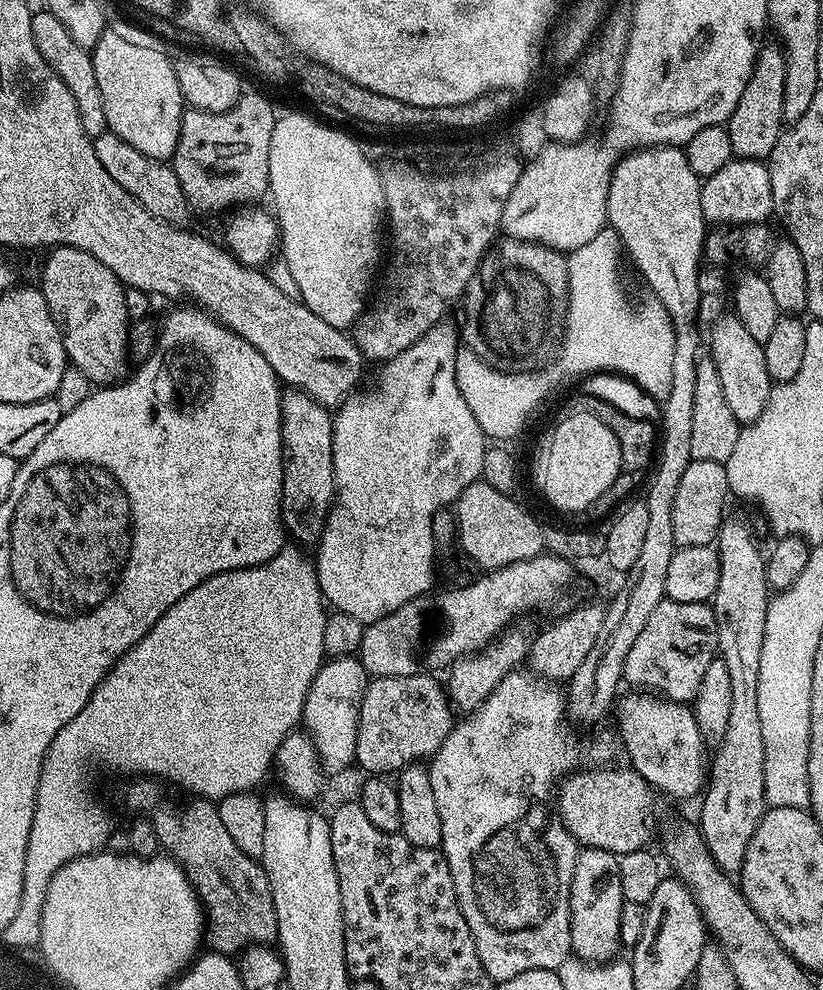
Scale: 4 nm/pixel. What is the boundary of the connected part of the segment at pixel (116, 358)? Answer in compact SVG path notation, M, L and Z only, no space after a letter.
M57 246L47 256L38 287L56 323L62 326L64 349L71 367L82 370L96 386L112 386L123 381L130 361L125 285L110 266L102 266L98 258L77 248Z

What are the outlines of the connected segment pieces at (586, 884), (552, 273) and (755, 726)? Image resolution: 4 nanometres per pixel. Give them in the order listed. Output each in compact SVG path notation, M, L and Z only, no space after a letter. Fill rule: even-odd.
M584 848L577 851L574 878L570 882L570 938L572 952L579 959L607 962L621 951L618 918L626 903L622 894L622 878L618 878L619 859L613 852Z
M500 238L485 252L476 273L464 287L463 343L478 358L503 372L535 372L545 367L548 359L557 355L564 334L564 319L568 317L568 261L565 253L547 248L535 240Z
M725 519L720 526L720 533L716 536L714 547L720 555L720 573L710 607L716 619L718 659L726 662L726 671L730 674L730 718L726 722L726 734L722 742L715 745L716 757L713 760L711 757L710 760L710 775L699 801L701 804L698 827L716 865L726 873L736 874L746 858L746 846L750 846L750 838L754 838L754 830L766 811L766 750L762 742L762 718L758 714L758 669L762 662L762 634L766 634L766 610L770 589L766 578L765 553L760 553L751 530L742 521Z

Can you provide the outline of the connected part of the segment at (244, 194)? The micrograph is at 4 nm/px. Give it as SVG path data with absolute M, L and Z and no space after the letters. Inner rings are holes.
M245 91L239 102L234 107L225 112L203 112L198 108L185 111L182 122L180 123L180 133L178 134L178 146L174 150L170 166L174 170L174 174L178 178L178 182L182 186L184 191L184 197L188 199L189 205L193 209L196 208L200 212L224 212L227 213L229 210L239 209L241 206L252 206L260 199L265 199L266 193L268 192L268 167L270 166L270 134L274 134L274 126L276 125L276 118L278 112L277 109L272 109L272 104L264 96L259 96L256 92Z

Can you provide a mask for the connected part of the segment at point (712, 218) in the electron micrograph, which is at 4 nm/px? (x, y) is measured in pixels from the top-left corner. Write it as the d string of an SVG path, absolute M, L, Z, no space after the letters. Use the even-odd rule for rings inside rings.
M733 158L726 162L718 174L710 174L701 183L700 197L704 219L712 226L762 224L773 215L774 194L770 190L768 165L762 160Z

